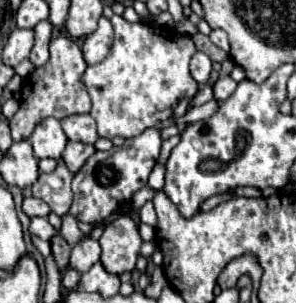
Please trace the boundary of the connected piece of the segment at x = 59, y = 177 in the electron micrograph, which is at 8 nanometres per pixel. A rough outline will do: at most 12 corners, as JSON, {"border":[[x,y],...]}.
{"border":[[64,161],[32,185],[36,199],[64,217],[72,205],[72,173]]}

